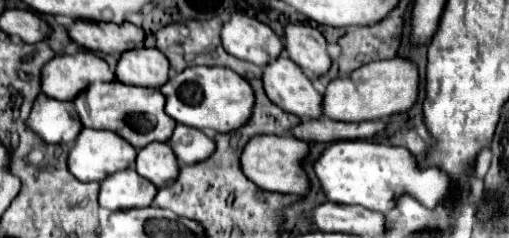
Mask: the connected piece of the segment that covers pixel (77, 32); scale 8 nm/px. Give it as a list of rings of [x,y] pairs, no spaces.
[[[76,20],[74,26],[68,28],[68,32],[80,46],[102,54],[124,54],[128,50],[134,50],[146,38],[144,28],[132,22],[124,22],[118,26],[110,22]]]

